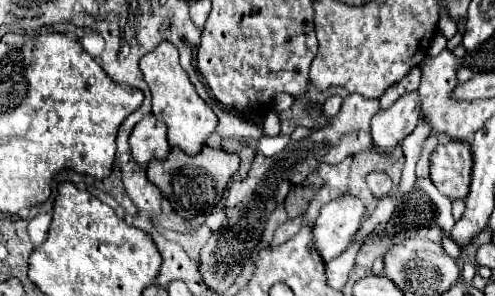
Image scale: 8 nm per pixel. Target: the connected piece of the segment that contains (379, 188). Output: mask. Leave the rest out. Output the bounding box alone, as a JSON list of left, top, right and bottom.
[367,173,393,197]

